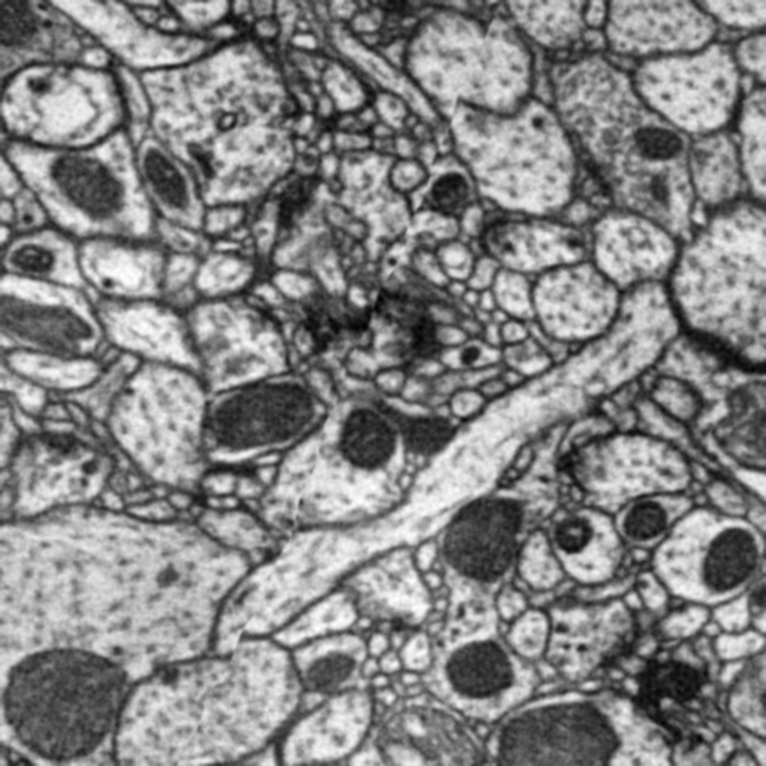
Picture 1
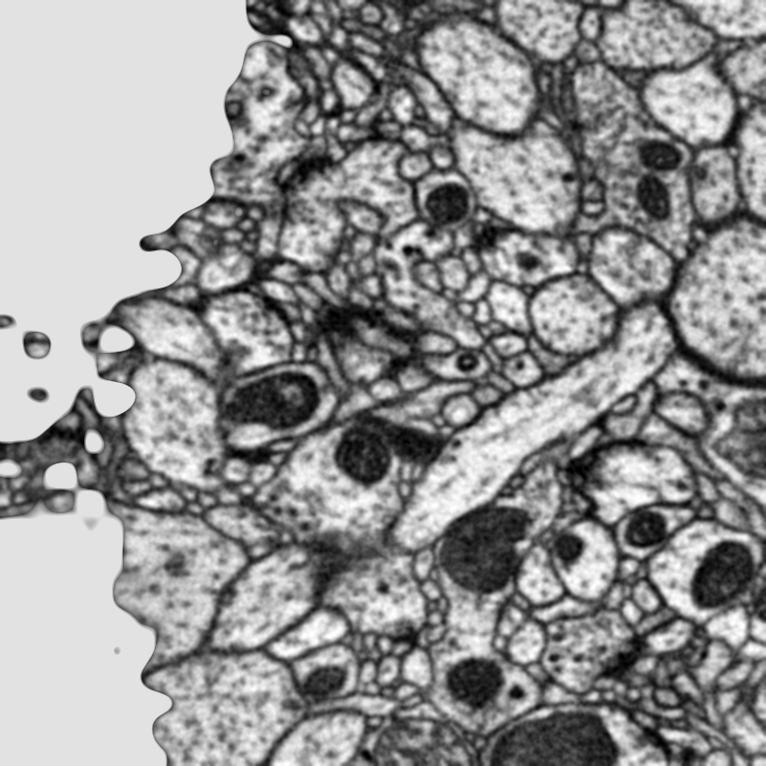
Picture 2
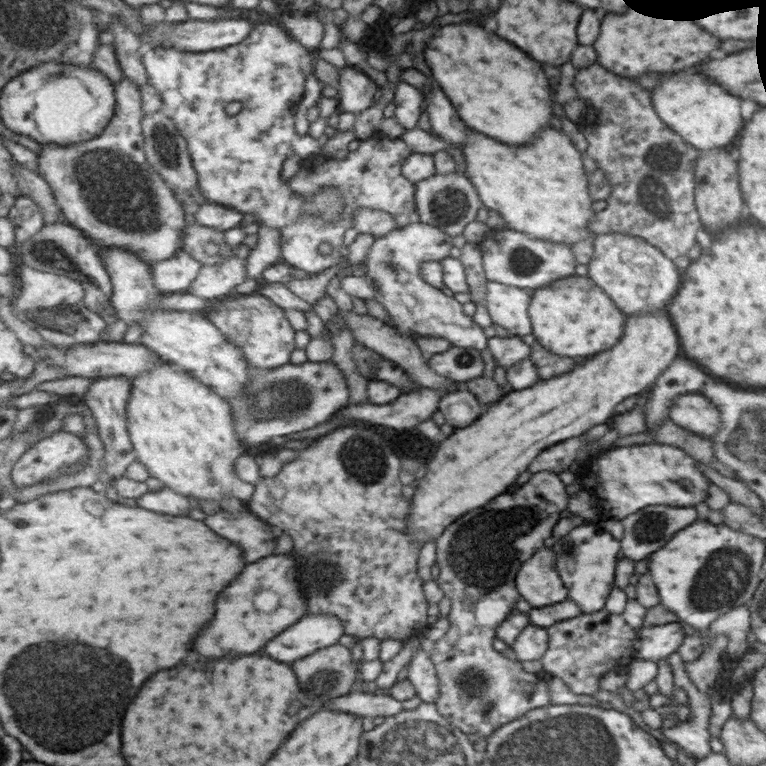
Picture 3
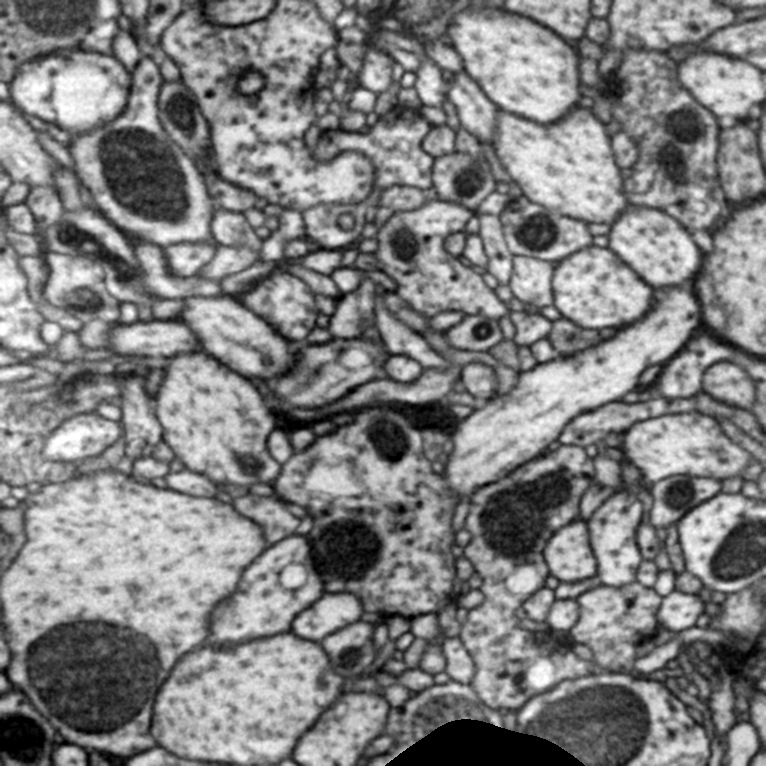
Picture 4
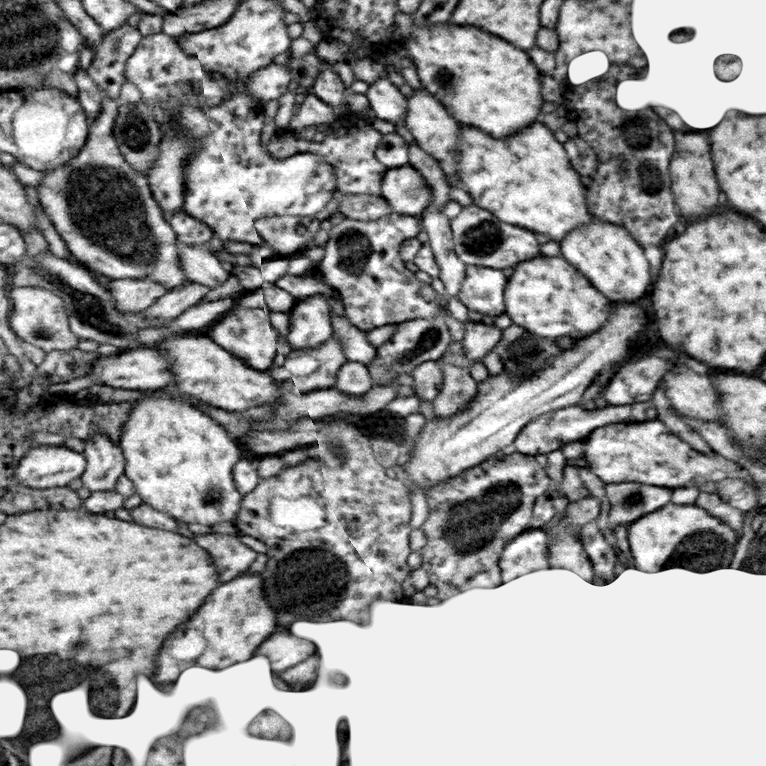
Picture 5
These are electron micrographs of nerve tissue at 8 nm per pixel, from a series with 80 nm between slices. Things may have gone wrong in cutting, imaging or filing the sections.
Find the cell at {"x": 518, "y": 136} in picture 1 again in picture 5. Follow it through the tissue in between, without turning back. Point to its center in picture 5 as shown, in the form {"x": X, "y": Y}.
{"x": 526, "y": 181}

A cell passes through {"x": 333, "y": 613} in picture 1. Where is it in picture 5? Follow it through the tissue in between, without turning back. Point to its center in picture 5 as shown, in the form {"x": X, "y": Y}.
{"x": 288, "y": 647}

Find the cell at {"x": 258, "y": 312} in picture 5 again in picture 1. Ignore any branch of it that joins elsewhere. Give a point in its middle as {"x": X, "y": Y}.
{"x": 240, "y": 344}

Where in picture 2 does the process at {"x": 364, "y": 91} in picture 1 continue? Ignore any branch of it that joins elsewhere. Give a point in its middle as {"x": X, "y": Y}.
{"x": 356, "y": 88}

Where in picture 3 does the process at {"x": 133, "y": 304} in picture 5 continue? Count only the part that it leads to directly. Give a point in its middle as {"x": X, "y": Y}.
{"x": 177, "y": 275}

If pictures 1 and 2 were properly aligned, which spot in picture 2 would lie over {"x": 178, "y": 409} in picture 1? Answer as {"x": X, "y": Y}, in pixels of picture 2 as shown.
{"x": 183, "y": 398}

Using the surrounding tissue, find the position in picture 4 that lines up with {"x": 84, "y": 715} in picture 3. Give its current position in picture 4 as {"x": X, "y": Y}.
{"x": 113, "y": 695}

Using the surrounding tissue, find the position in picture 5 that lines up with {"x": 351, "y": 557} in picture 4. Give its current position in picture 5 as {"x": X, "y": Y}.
{"x": 311, "y": 588}

